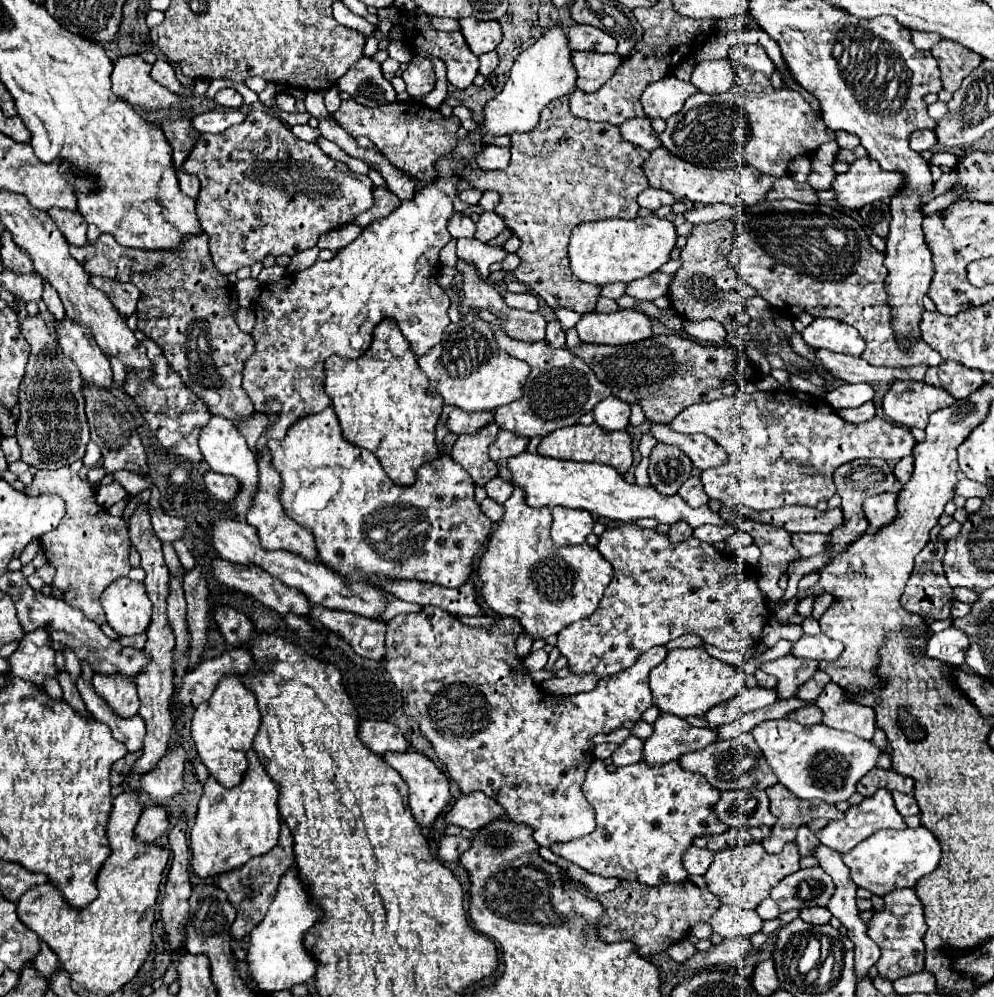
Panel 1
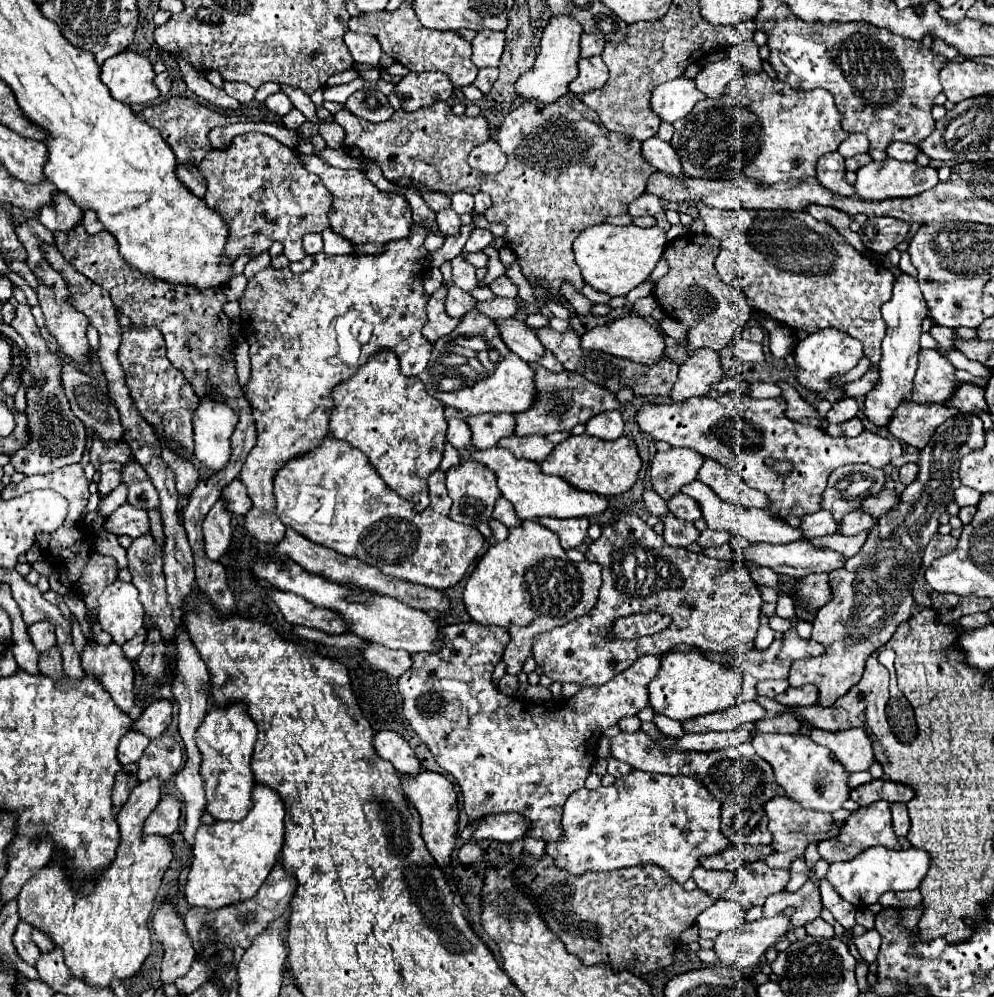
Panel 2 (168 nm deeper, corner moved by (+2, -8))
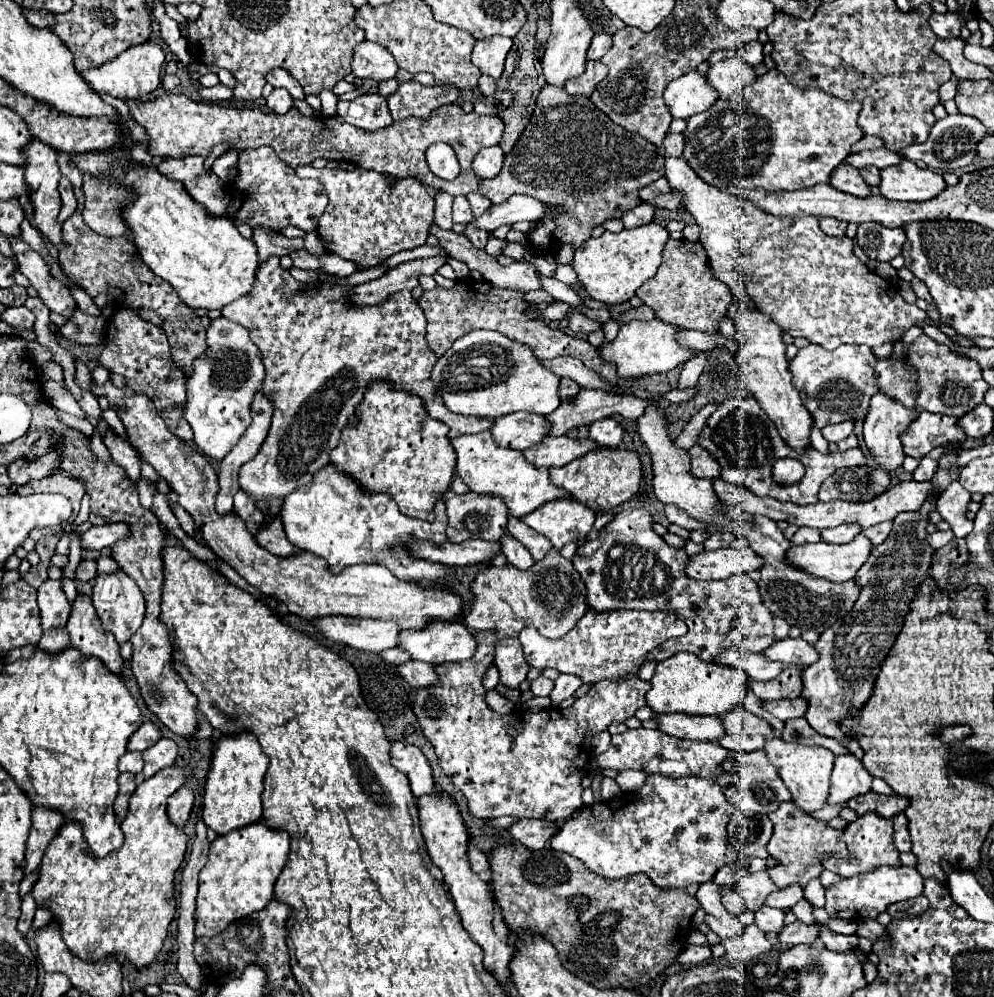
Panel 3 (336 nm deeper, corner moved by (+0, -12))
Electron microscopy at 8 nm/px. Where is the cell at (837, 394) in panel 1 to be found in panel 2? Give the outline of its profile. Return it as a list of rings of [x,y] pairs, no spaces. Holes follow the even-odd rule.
[[[847,397],[839,403],[835,403],[829,411],[827,411],[827,423],[845,423],[849,419],[853,419],[857,415],[857,401],[853,397]]]

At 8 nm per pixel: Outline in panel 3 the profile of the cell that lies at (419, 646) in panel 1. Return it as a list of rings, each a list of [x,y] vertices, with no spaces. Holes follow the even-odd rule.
[[[471,631],[477,649],[475,657],[459,663],[445,663],[437,665],[437,683],[431,687],[417,689],[413,713],[423,729],[427,741],[435,747],[439,757],[439,765],[445,775],[463,791],[469,801],[469,813],[477,819],[493,819],[501,815],[513,817],[539,817],[547,821],[557,821],[569,817],[577,809],[583,807],[581,793],[583,793],[583,777],[589,775],[589,761],[593,757],[591,739],[605,731],[613,721],[627,721],[635,715],[637,709],[645,707],[645,693],[649,691],[651,683],[639,679],[639,675],[627,675],[625,679],[617,681],[599,681],[591,685],[591,689],[575,699],[569,709],[543,709],[543,711],[513,711],[507,715],[495,713],[485,701],[485,687],[483,677],[487,669],[495,661],[495,643],[497,633],[493,631]]]

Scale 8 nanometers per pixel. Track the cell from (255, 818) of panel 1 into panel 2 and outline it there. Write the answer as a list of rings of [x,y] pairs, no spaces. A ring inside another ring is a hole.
[[[259,783],[253,789],[253,801],[255,805],[243,821],[215,821],[213,825],[199,827],[193,847],[195,859],[185,885],[185,899],[191,907],[215,911],[225,905],[255,897],[277,863],[283,847],[285,805],[279,797],[275,797],[273,789]]]

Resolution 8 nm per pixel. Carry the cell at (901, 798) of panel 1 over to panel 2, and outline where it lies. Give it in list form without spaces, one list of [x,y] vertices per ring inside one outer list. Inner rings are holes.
[[[893,803],[893,805],[891,805],[891,811],[893,811],[893,829],[895,829],[897,837],[907,835],[907,831],[909,831],[907,805],[905,805],[905,803]]]

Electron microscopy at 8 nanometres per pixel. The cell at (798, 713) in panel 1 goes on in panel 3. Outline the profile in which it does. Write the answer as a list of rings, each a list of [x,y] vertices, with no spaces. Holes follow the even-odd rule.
[[[735,707],[731,709],[729,713],[725,713],[725,731],[731,733],[731,735],[737,735],[737,733],[743,733],[743,735],[763,735],[765,739],[773,737],[775,729],[761,717],[755,717],[751,715],[745,707]]]

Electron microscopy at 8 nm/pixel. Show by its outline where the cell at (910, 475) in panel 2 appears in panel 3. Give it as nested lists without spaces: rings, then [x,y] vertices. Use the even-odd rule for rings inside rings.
[[[923,457],[919,461],[919,467],[911,475],[913,475],[915,481],[929,481],[933,477],[935,469],[937,469],[937,461],[935,459],[929,459],[929,457]]]

